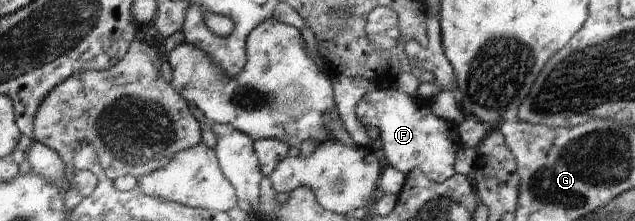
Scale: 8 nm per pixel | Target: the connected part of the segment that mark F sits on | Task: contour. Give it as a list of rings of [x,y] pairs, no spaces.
[[[387,85],[366,92],[356,104],[355,113],[363,125],[376,126],[380,130],[379,138],[390,165],[404,174],[416,167],[424,169],[432,182],[443,183],[456,174],[454,163],[463,142],[458,125],[436,117],[428,103],[428,100],[411,97]]]

